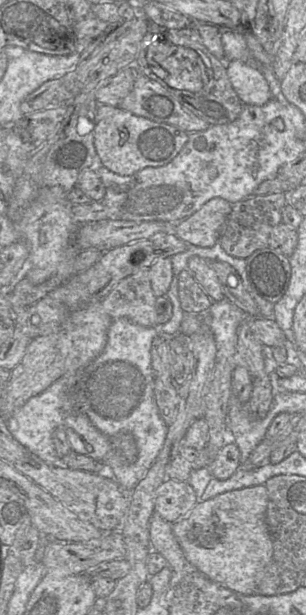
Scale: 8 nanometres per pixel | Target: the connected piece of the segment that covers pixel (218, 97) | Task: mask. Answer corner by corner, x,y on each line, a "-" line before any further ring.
191,44
187,48
196,51
206,66
206,73
209,78
209,83
205,89
198,93
176,90
170,88
164,81
151,72
150,77
153,78
152,81
157,82
164,87
181,102
186,110
193,112
196,116
207,122
209,126
232,123
239,117
244,104
239,99
229,80
226,69
227,62
216,58
210,53
209,50
205,48
203,44

